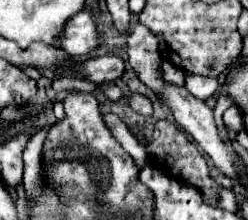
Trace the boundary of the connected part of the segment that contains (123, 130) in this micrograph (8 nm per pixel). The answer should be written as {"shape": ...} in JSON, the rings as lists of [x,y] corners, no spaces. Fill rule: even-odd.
{"shape":[[[104,113],[102,117],[104,117],[104,123],[106,123],[106,127],[110,129],[112,137],[134,157],[134,161],[136,161],[136,163],[144,161],[146,149],[144,149],[142,145],[138,145],[136,137],[130,133],[128,125],[126,125],[118,115],[114,115],[114,113]]]}

